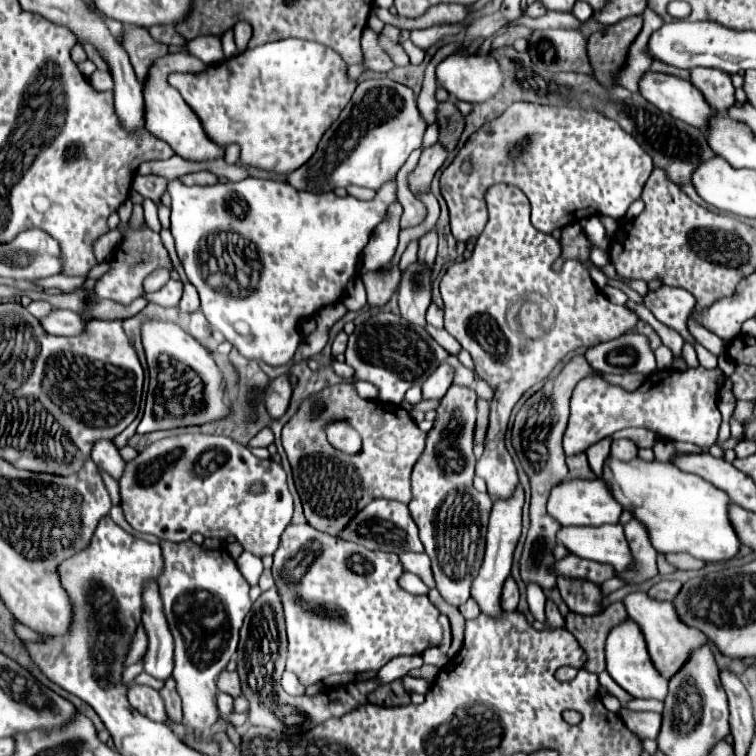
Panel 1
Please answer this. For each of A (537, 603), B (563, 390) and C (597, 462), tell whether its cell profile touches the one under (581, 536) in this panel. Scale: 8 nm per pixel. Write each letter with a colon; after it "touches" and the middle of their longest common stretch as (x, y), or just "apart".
A: apart
B: touches (556, 535)
C: apart

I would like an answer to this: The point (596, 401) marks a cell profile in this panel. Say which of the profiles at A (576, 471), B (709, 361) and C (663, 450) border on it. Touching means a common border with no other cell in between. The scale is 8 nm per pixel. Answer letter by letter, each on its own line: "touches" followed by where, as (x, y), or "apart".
A: touches (575, 454)
B: touches (708, 368)
C: touches (682, 441)

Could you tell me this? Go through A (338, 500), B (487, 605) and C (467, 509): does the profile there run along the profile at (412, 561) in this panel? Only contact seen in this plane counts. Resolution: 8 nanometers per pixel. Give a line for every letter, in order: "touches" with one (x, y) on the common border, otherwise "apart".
A: apart
B: apart
C: touches (431, 568)

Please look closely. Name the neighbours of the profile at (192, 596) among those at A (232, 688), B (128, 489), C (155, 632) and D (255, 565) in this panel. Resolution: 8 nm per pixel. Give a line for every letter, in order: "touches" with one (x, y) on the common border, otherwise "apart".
A: touches (217, 678)
B: touches (174, 541)
C: touches (168, 625)
D: touches (241, 573)

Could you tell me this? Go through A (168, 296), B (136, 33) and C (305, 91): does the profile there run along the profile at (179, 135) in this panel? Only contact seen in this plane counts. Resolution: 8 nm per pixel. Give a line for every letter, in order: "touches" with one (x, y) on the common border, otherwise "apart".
A: apart
B: touches (151, 66)
C: touches (188, 104)

